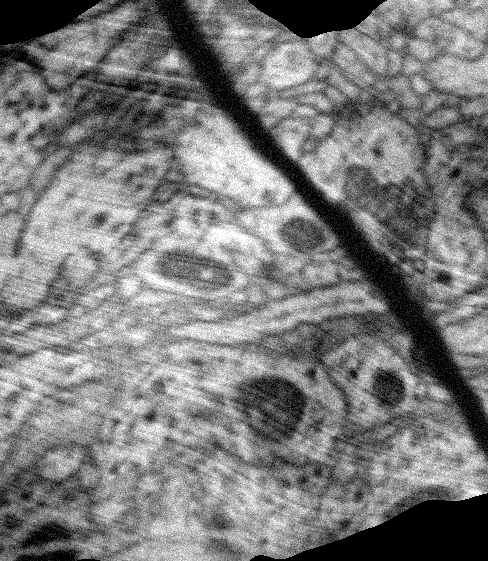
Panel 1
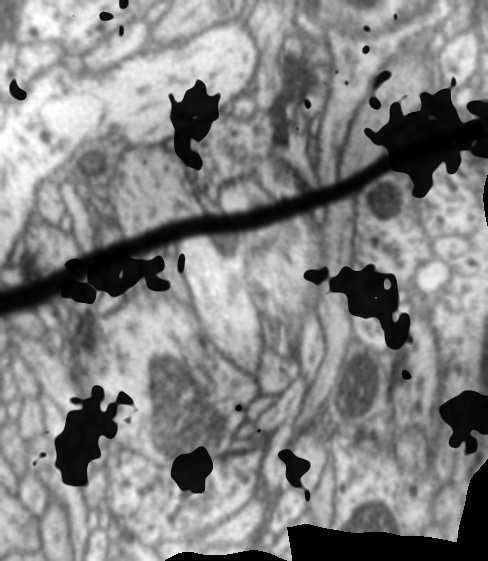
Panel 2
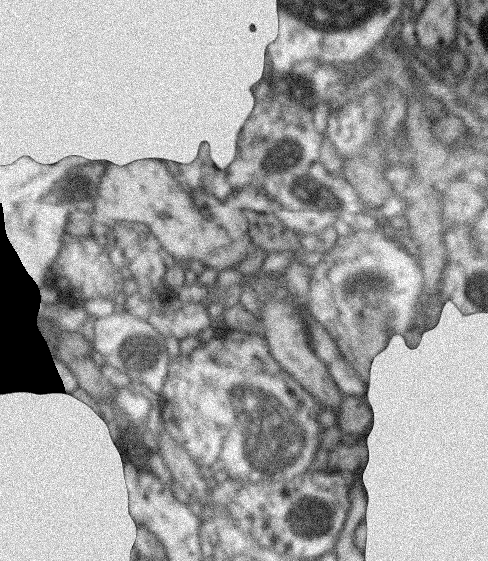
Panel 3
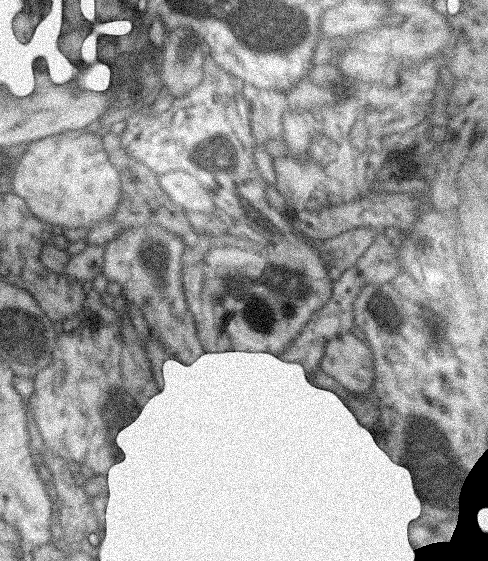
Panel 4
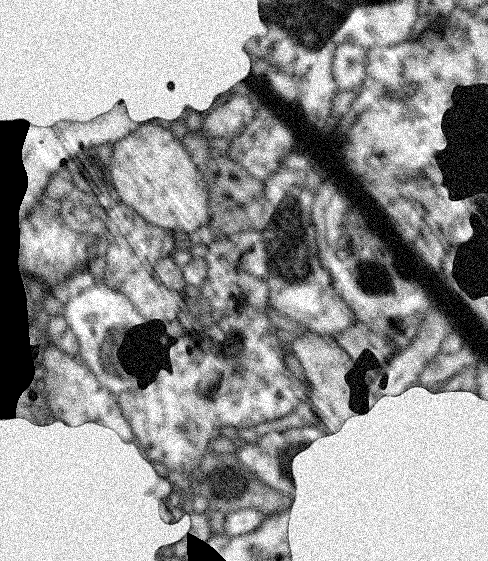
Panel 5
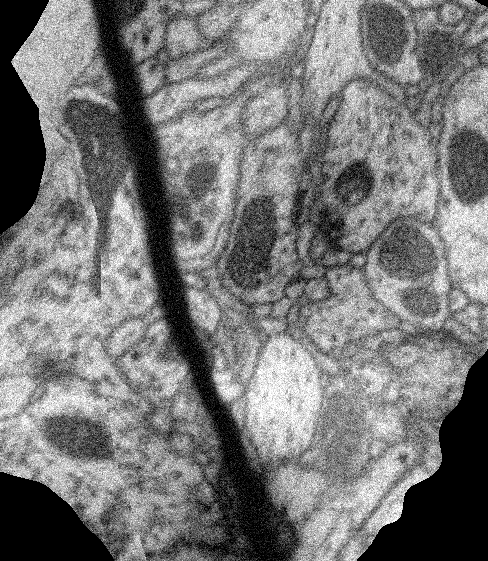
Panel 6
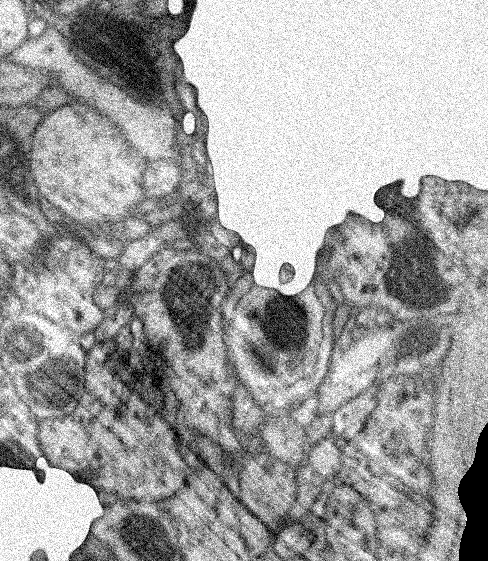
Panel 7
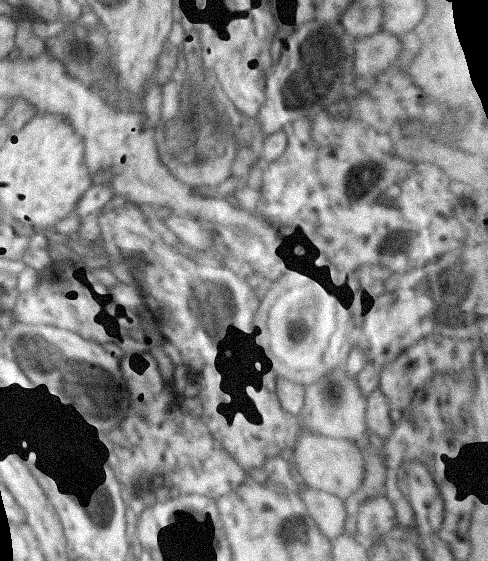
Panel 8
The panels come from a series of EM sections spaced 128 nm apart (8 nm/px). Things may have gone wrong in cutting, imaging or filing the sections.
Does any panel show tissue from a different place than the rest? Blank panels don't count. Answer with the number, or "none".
none

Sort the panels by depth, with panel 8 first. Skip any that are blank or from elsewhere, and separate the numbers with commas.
8, 7, 6, 5, 4, 3, 2, 1

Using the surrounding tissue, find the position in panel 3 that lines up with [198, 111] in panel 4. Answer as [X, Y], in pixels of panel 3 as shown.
[259, 114]

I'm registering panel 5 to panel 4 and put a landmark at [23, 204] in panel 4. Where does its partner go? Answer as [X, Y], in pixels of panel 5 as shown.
[129, 214]

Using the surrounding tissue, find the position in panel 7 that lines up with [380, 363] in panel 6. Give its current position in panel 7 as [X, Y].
[11, 249]

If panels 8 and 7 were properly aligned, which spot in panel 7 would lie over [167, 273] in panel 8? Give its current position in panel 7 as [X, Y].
[161, 252]

